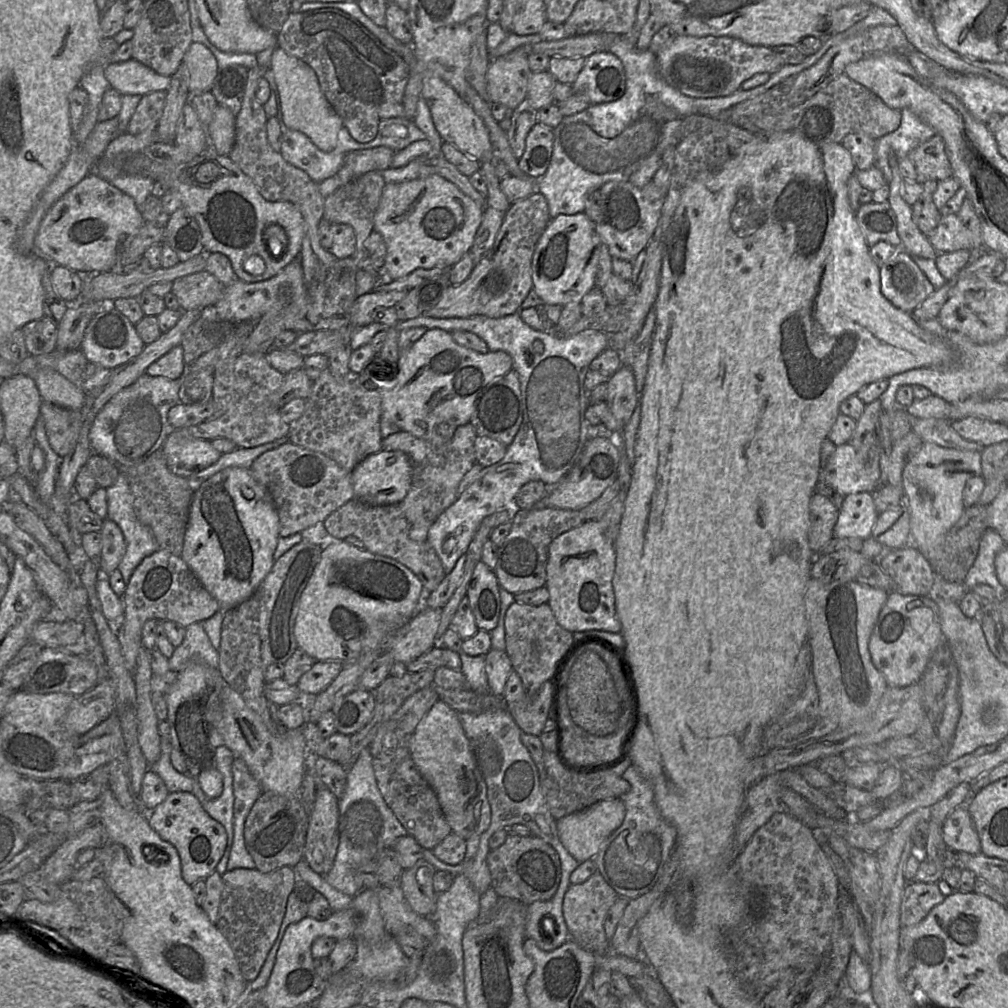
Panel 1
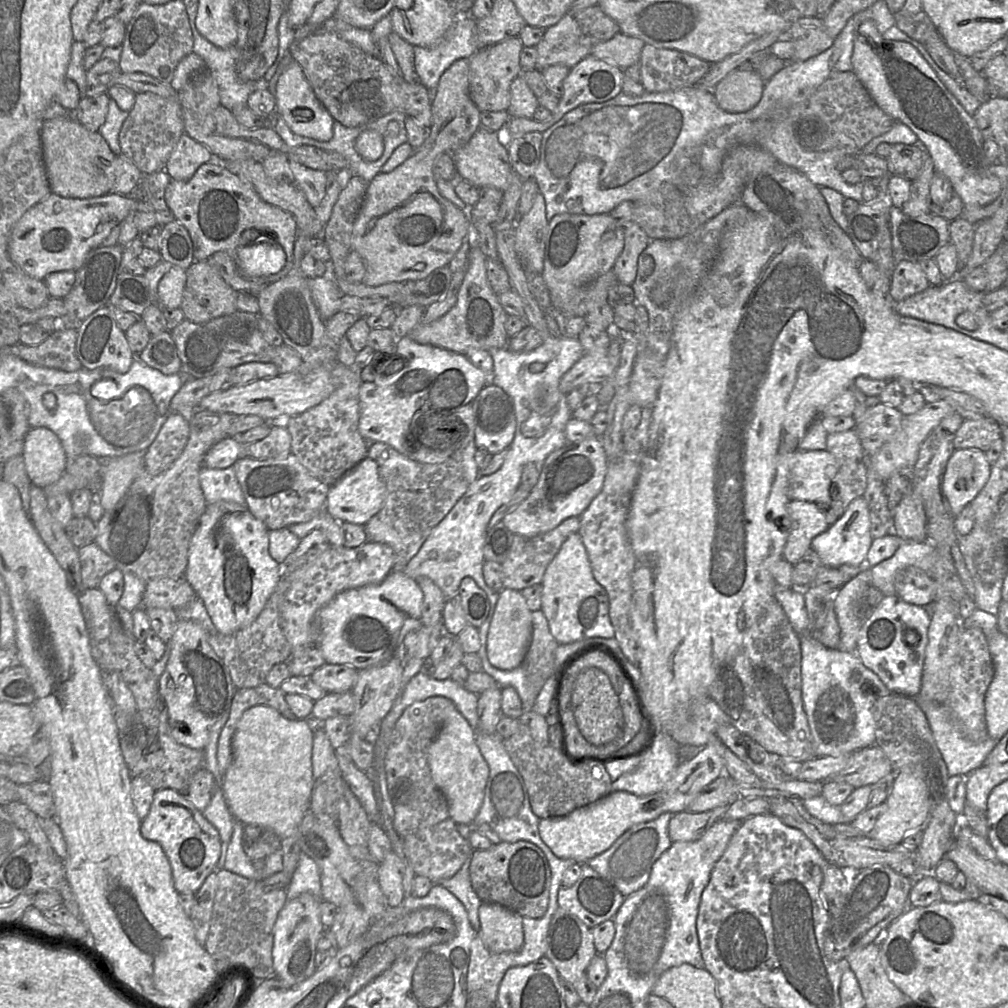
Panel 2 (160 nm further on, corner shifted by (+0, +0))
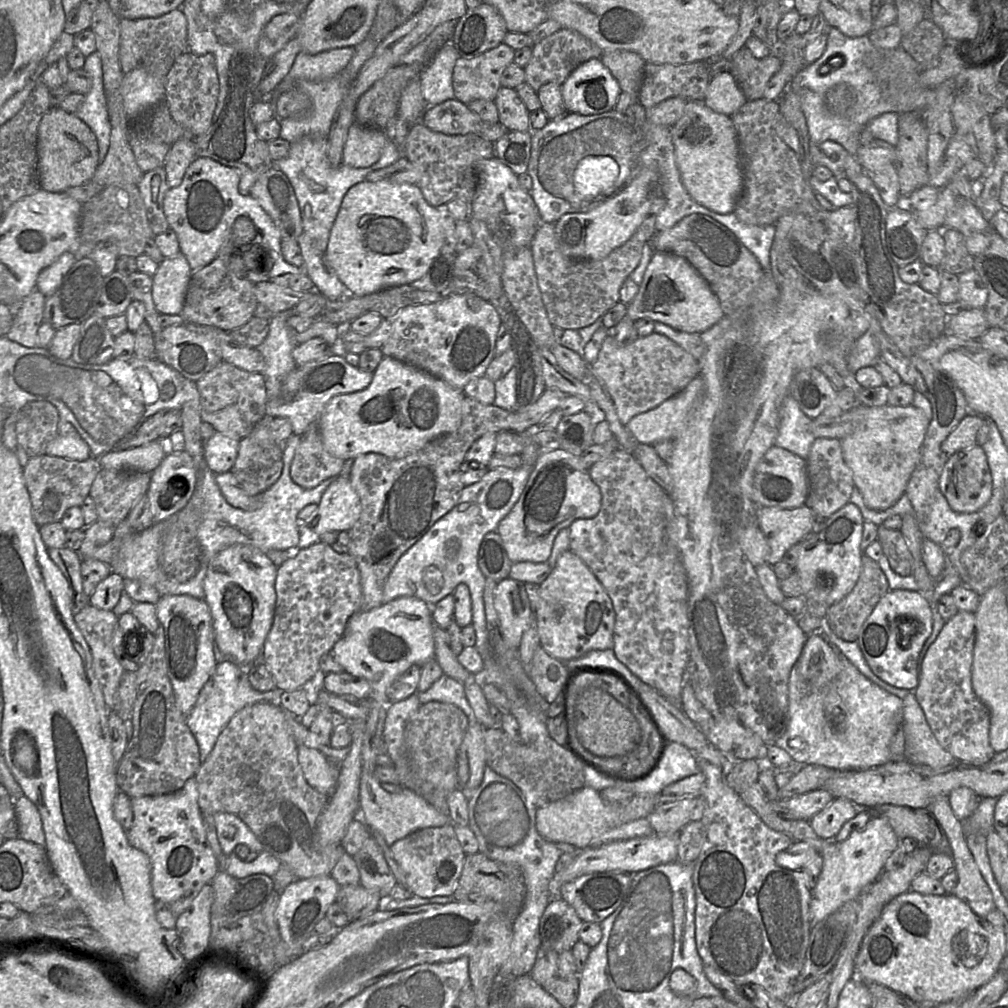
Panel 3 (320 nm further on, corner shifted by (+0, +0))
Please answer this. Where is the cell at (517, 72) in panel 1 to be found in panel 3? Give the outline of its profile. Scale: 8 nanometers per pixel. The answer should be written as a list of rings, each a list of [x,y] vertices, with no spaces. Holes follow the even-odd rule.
[[[502,42],[476,57],[459,56],[453,70],[455,97],[466,105],[476,99],[494,101],[501,88],[501,75],[514,54],[515,50]]]

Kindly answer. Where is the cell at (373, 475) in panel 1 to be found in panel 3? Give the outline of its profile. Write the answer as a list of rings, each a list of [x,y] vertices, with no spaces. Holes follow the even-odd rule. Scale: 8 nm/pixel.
[[[338,475],[332,481],[332,483],[327,487],[327,489],[325,490],[325,492],[322,495],[320,503],[318,504],[318,510],[317,510],[318,521],[317,521],[317,524],[313,527],[312,522],[311,522],[312,517],[307,518],[302,522],[298,521],[299,532],[300,532],[300,527],[302,525],[308,525],[309,527],[311,527],[313,529],[313,531],[318,536],[318,540],[317,540],[317,542],[318,542],[319,536],[325,532],[328,532],[328,531],[340,532],[340,531],[350,530],[352,528],[352,526],[355,524],[355,522],[358,520],[360,513],[361,513],[360,500],[359,500],[357,493],[355,492],[355,490],[351,486],[349,476]]]

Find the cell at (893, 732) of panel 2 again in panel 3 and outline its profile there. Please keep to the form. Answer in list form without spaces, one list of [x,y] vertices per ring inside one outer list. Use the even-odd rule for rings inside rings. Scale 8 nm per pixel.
[[[942,796],[936,798],[929,804],[927,810],[940,825],[942,833],[948,841],[948,853],[954,863],[953,870],[956,871],[958,876],[958,882],[952,895],[966,903],[978,917],[985,918],[996,908],[993,896],[967,846],[963,822],[958,820],[954,815],[948,797]]]

